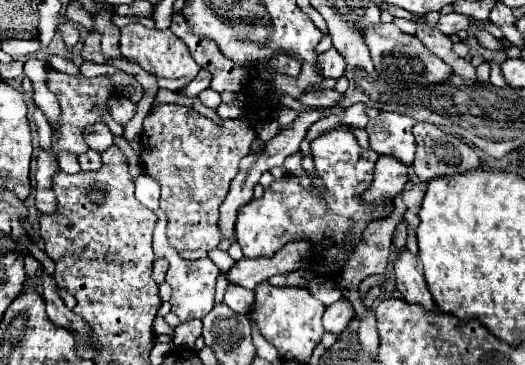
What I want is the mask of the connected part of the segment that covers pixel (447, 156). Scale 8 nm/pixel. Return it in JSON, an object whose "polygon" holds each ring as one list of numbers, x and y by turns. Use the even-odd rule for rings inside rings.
{"polygon":[[427,121,415,123,413,135,417,139,413,171,419,177,419,181,431,181,433,177,439,177,439,175,455,175,455,173,465,173,465,171,473,171,481,167,481,159,473,151,473,147,469,147,467,143,463,143,461,139,453,137,451,133,447,133,445,129,437,125,429,125]]}

